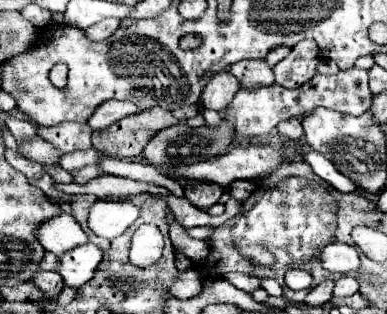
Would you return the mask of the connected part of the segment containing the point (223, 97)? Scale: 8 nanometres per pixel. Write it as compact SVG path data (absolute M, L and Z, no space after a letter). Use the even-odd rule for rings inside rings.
M218 72L218 74L210 76L208 84L204 86L204 90L200 94L200 102L204 108L220 112L222 108L226 108L226 104L230 104L238 86L240 86L240 82L236 76L232 76L230 72Z

